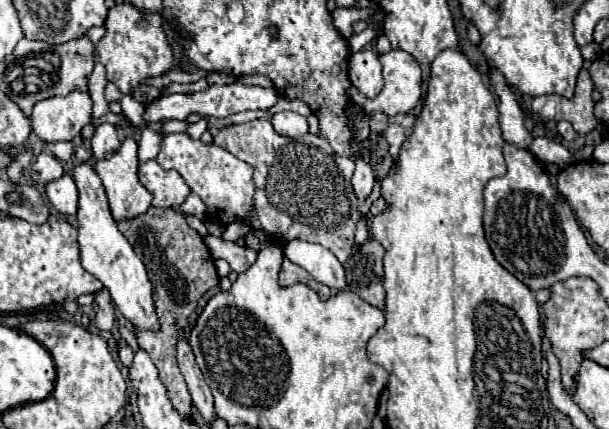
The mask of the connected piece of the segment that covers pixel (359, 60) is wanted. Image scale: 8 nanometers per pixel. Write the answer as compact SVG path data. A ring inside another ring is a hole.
M359 50L359 52L351 54L349 78L351 78L351 84L367 98L377 96L383 88L383 76L381 76L381 64L379 64L377 52Z

